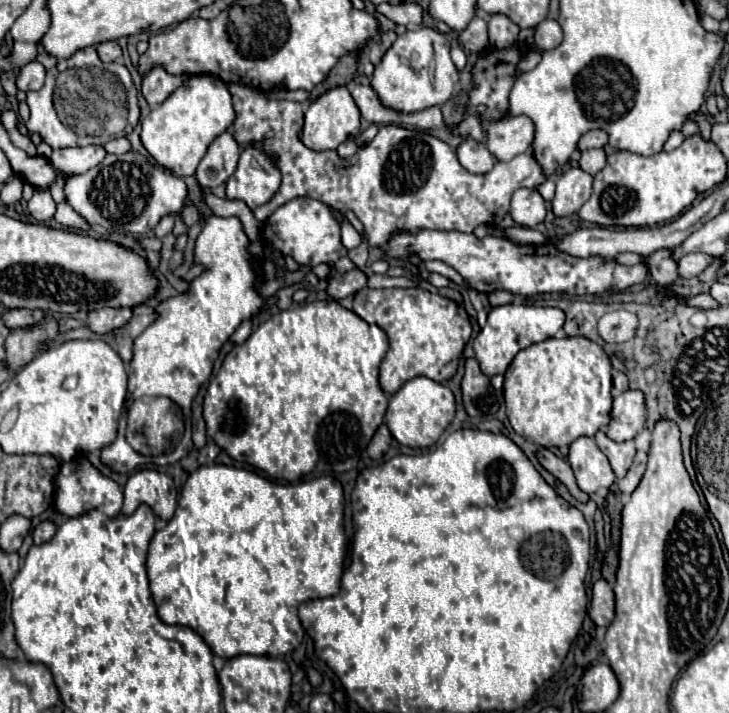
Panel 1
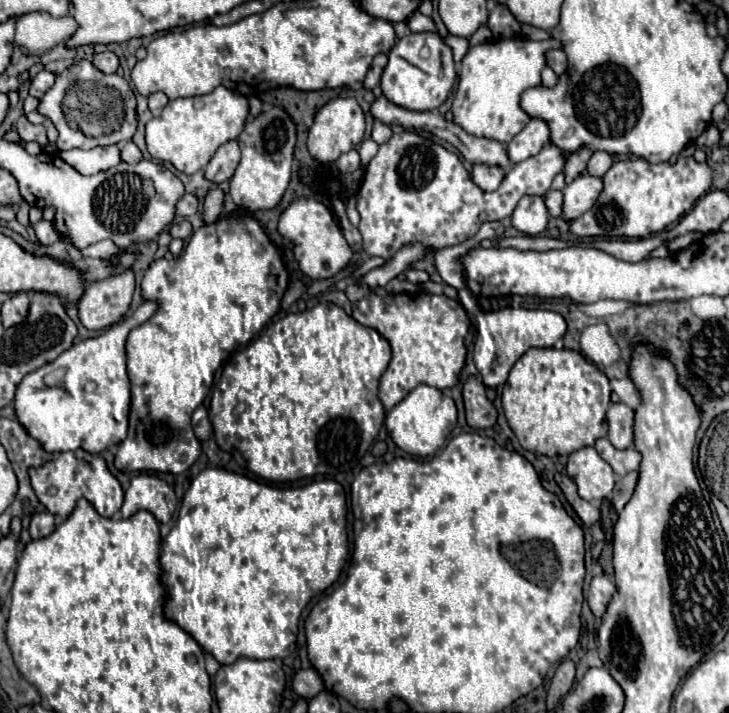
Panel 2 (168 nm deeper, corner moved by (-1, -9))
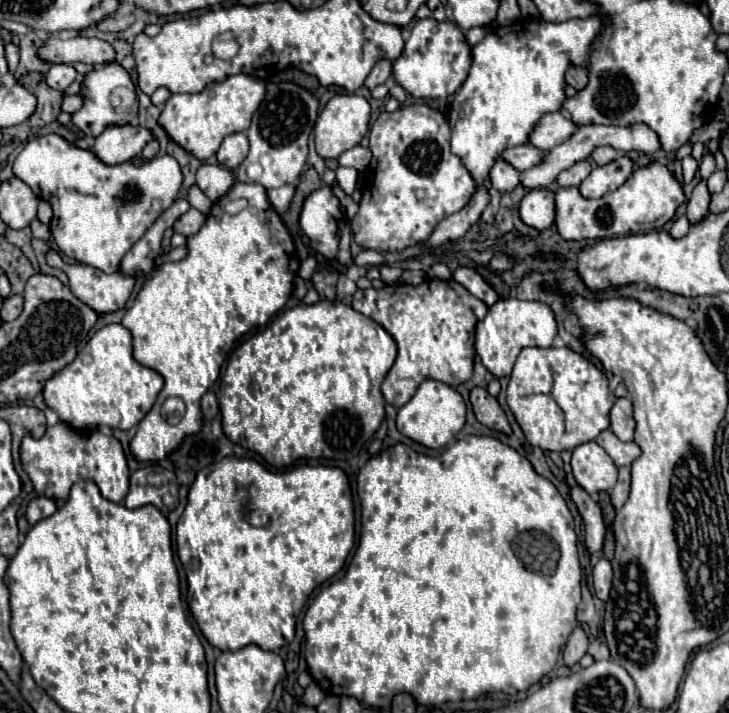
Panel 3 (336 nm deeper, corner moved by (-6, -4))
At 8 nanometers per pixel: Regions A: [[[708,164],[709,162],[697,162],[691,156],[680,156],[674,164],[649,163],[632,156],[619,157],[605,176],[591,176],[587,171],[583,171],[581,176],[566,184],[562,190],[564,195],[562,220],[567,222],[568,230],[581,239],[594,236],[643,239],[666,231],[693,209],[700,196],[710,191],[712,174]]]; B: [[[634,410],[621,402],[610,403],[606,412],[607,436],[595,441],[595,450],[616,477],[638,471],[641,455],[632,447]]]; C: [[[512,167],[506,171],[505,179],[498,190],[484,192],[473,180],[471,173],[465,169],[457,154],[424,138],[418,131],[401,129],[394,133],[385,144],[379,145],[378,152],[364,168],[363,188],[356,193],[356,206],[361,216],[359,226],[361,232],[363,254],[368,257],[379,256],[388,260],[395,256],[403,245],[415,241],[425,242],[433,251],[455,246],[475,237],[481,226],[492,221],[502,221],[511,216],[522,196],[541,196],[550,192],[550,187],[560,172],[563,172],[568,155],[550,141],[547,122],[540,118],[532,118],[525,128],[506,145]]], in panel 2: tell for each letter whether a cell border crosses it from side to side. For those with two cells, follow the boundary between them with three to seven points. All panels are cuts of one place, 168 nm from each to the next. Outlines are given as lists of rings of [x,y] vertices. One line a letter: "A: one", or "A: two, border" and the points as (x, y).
A: two, border (602, 177), (602, 190), (592, 205), (582, 214), (566, 221)
B: two, border (606, 436), (617, 448), (631, 447)
C: two, border (550, 141), (534, 155), (530, 155), (513, 164)

